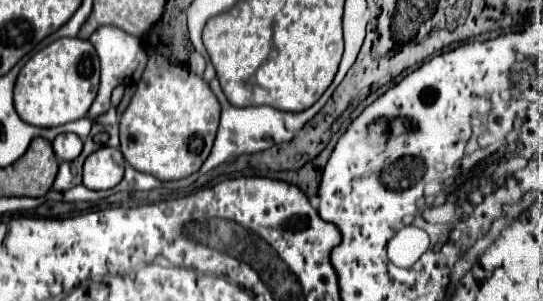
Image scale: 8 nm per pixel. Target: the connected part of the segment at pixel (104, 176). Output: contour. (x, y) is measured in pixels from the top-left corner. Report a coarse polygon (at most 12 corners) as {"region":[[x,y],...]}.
{"region":[[100,147],[84,161],[88,189],[112,189],[124,177],[118,149]]}

